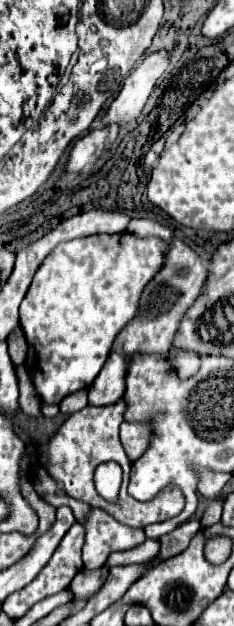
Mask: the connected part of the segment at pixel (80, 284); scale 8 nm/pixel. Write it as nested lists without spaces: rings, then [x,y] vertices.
[[[127,233],[119,235],[89,235],[79,237],[67,243],[59,243],[39,271],[33,277],[33,283],[21,303],[19,317],[21,329],[25,333],[29,353],[27,353],[27,369],[33,379],[33,385],[45,403],[59,403],[73,391],[87,389],[97,373],[101,371],[111,343],[115,335],[123,329],[123,325],[135,317],[139,295],[143,287],[151,281],[151,277],[165,263],[167,243],[157,237],[133,237]]]

